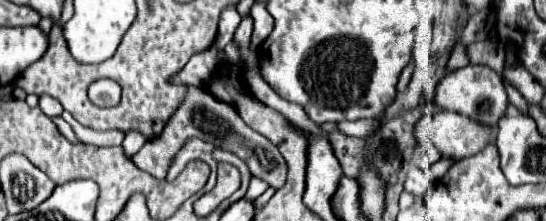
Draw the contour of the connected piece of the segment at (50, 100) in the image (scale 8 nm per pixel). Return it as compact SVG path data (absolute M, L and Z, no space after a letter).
M42 95L40 97L40 109L48 115L48 117L56 117L56 115L60 115L64 109L62 109L62 105L54 99L54 97L50 97L50 95Z

